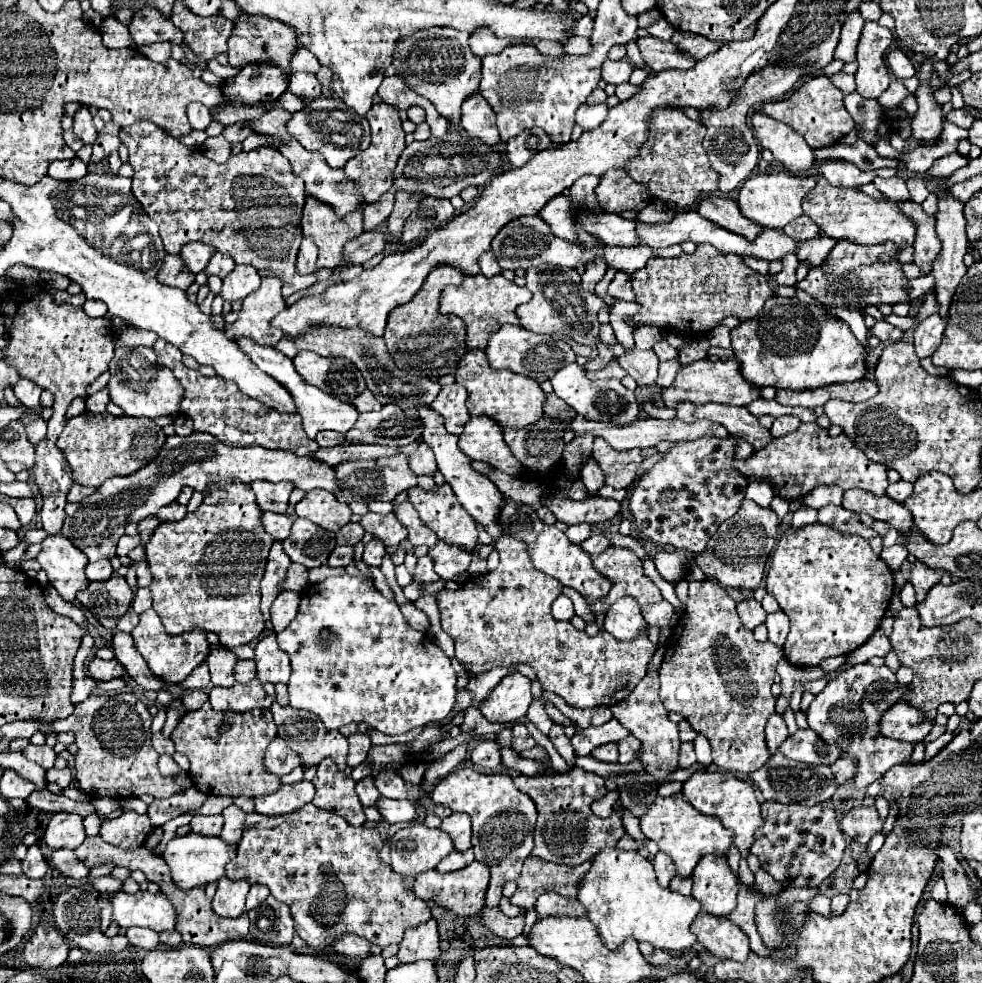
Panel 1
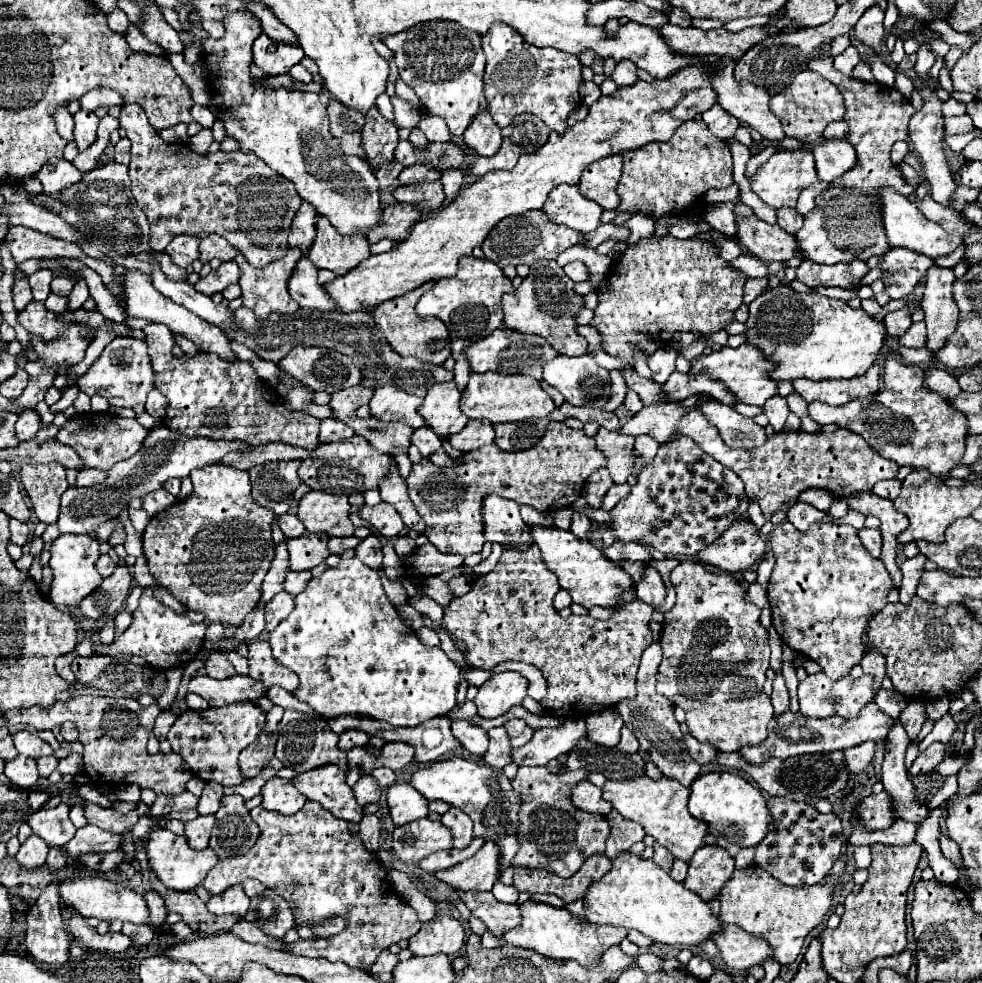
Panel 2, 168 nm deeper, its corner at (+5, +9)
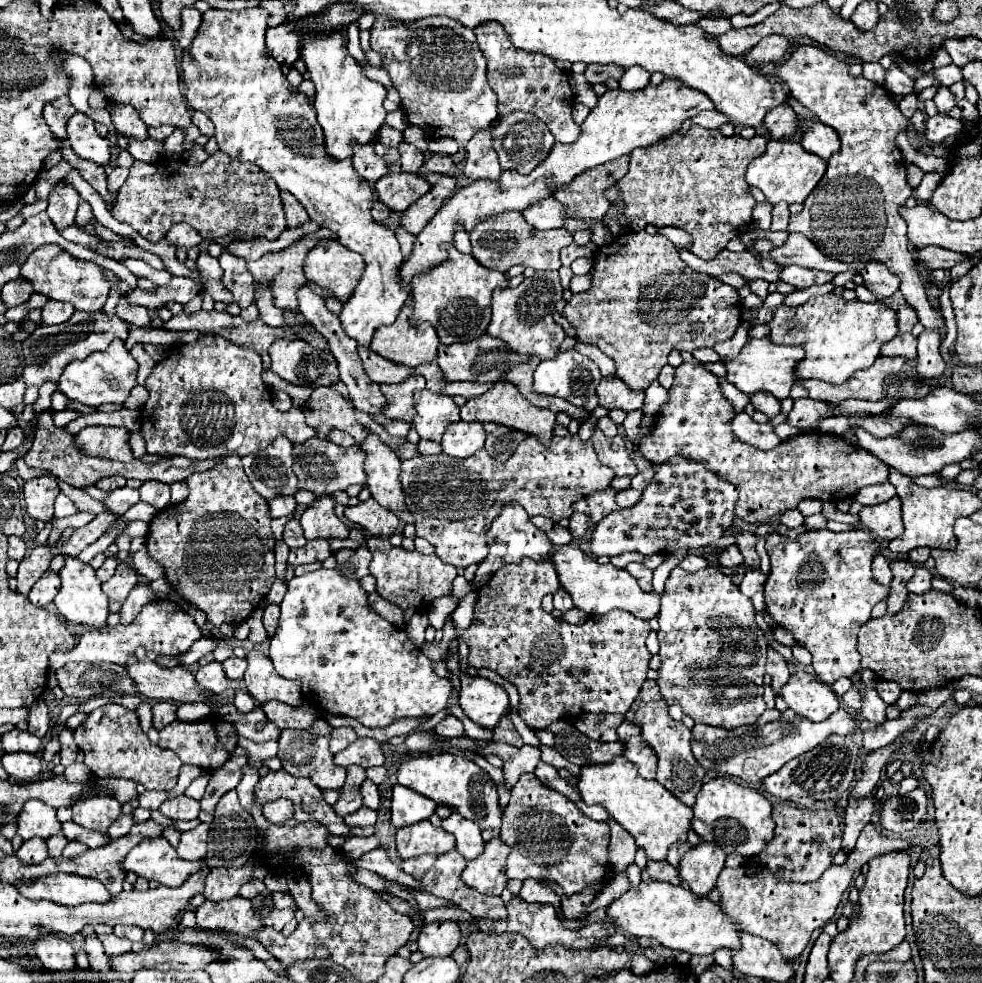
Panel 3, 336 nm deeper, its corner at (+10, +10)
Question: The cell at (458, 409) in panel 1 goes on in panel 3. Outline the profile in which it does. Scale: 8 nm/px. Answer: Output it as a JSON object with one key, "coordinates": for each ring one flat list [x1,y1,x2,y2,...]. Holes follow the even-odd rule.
{"coordinates":[[430,389,414,391,414,409,416,417,412,427,418,431,422,439,440,441,448,423,460,421,458,405,448,395,432,393]]}

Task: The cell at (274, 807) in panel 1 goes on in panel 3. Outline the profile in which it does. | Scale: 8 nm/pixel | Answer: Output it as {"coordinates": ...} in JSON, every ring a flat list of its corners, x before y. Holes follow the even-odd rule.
{"coordinates":[[280,797,276,801,268,801,262,811,264,811,264,817,272,823,284,823,284,821,292,819,292,815,294,815,292,801,284,799,284,797]]}

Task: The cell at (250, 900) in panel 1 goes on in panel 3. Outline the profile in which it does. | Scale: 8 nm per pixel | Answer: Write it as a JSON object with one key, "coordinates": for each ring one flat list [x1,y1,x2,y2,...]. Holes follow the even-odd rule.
{"coordinates":[[256,879,256,881,250,881,250,883,246,883,244,887,240,887,240,895,242,895,242,897,246,897,246,899,252,899,252,897,260,895,264,889,266,889,266,887,264,887,264,883]]}

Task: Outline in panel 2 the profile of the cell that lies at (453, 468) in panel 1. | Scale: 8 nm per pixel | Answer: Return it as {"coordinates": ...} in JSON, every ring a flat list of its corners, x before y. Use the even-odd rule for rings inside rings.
{"coordinates":[[501,496,485,498,485,538,489,542,499,542,503,548,529,548,533,536,529,526,519,514,519,504]]}

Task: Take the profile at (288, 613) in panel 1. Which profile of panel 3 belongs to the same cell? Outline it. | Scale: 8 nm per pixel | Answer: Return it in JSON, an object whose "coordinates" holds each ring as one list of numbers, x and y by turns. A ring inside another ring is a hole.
{"coordinates":[[270,603,264,607,264,617,262,617,262,623,264,623,264,629,268,633,268,637,274,635,276,627,278,627,278,619,280,619,280,605,276,603]]}

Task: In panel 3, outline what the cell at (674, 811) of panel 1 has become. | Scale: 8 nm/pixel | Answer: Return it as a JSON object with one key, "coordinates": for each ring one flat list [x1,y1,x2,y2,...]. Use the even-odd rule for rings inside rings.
{"coordinates":[[618,757,608,765,582,767,578,789,582,793,584,803,602,805,636,839,636,845,646,849,648,859,666,859,668,849,674,843,684,843,688,837,692,809,680,799,676,799,658,781,642,779,636,771,636,765,624,761,624,757]]}

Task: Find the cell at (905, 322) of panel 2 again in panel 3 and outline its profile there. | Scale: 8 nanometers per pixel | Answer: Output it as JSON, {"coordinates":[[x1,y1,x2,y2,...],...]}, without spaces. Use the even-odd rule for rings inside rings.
{"coordinates":[[902,305,898,311,898,331,900,333,908,333,912,331,912,327,918,323,918,317,916,317,916,311,908,305]]}

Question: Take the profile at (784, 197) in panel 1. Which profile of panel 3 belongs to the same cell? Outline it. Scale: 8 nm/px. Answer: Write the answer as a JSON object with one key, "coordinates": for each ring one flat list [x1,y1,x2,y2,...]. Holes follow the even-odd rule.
{"coordinates":[[768,141,766,153,756,157,746,171,746,181,754,187,758,187,770,205,776,205,780,201,786,203,804,203,806,197,812,193,812,189,818,185,818,179,826,171,826,161,820,157,804,151,804,147,798,141]]}

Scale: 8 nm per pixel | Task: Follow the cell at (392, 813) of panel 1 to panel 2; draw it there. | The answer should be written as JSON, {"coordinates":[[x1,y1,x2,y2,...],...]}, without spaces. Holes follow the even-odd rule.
{"coordinates":[[395,782,393,786,389,786,387,802,395,826,403,826,429,814,429,802,411,784,405,782]]}

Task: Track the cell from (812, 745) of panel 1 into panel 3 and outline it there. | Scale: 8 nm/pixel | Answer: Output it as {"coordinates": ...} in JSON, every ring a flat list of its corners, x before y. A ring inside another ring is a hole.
{"coordinates":[[766,709,754,727,740,727,734,731,726,731,726,729,712,727,712,725,694,725,690,743,692,743,692,753,694,753,696,761,706,771,740,777,746,783,760,783,766,775,776,773,790,759,818,747,830,735,848,737,848,735,856,733,860,729,860,723,862,723,860,717,850,715,844,709,836,711,822,723,808,721,800,715,796,715,792,709,786,709,786,711]]}

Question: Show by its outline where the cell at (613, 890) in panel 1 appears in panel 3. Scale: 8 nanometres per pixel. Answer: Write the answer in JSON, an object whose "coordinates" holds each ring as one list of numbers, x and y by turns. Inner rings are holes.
{"coordinates":[[650,879,650,883,642,881,636,887,630,885,626,893,606,907,606,915,628,935,650,937,664,947,686,951,690,955,708,955,720,947,740,947,740,929,722,913,720,905,706,897,692,895,692,891,684,885,672,885,656,879]]}

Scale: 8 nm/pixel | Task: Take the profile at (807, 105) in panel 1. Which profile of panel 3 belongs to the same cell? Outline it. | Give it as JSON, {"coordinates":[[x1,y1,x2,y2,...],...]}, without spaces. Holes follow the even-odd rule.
{"coordinates":[[782,103,768,111,764,125,768,127,772,139,794,139,794,135,800,131,798,115,790,103]]}

